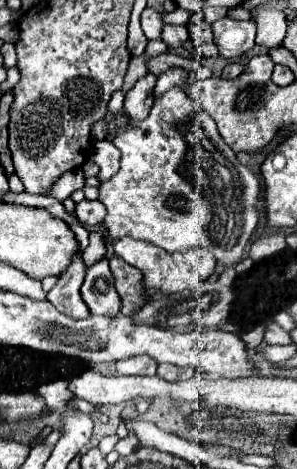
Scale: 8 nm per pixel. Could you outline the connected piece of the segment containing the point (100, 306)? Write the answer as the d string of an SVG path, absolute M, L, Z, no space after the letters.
M106 258L88 268L86 282L82 284L82 300L88 304L92 314L112 318L120 312L120 296L114 288L114 276Z

